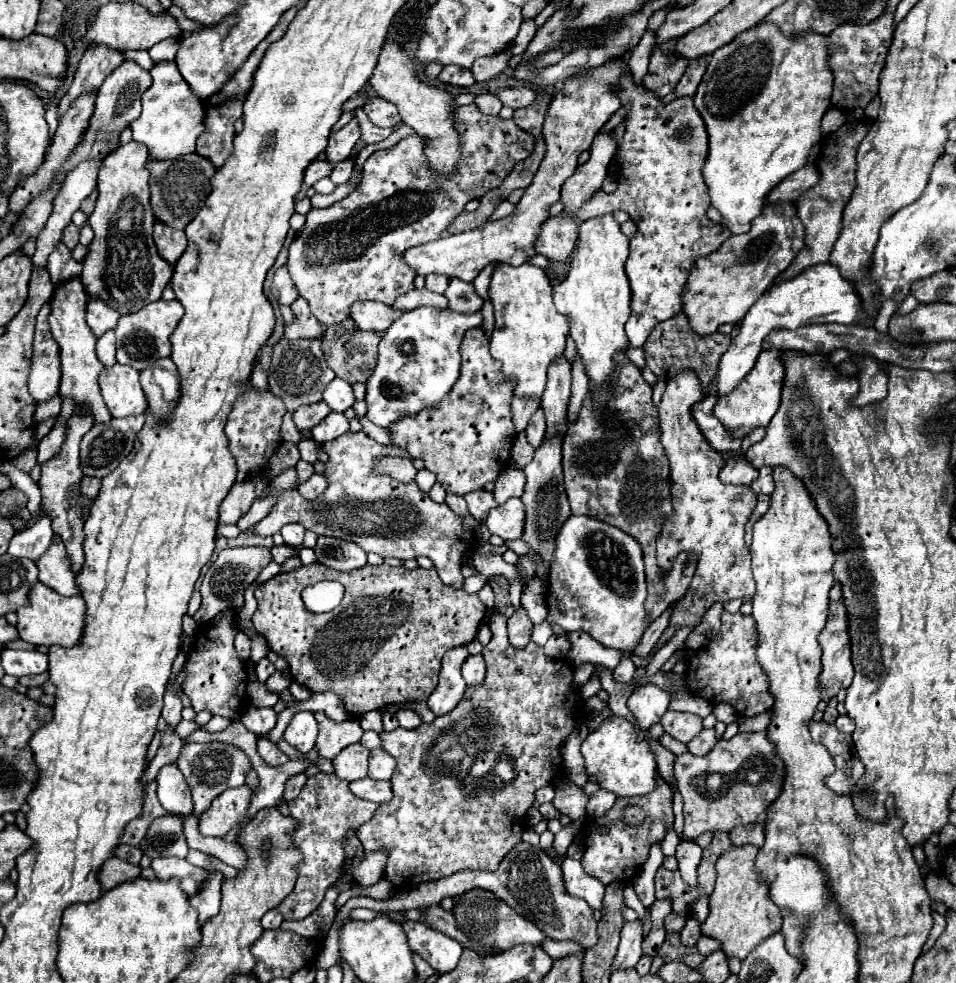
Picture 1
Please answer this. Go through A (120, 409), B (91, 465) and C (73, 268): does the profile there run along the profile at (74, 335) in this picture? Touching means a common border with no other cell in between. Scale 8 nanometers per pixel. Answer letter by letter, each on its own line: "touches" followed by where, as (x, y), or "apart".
A: touches (101, 394)
B: touches (104, 421)
C: touches (66, 279)

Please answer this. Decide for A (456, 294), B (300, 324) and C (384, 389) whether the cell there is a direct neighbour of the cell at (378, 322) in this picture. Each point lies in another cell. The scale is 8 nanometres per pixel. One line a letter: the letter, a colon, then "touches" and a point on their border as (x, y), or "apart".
A: apart
B: apart
C: touches (392, 323)

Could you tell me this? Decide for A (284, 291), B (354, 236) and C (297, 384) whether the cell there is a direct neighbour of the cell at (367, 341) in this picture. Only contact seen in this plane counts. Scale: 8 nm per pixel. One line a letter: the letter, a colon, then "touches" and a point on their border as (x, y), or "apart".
A: apart
B: touches (337, 323)
C: touches (325, 359)

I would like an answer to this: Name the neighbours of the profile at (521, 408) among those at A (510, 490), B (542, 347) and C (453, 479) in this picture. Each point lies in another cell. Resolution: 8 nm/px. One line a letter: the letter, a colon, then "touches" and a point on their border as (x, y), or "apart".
A: apart
B: touches (526, 397)
C: touches (512, 415)

